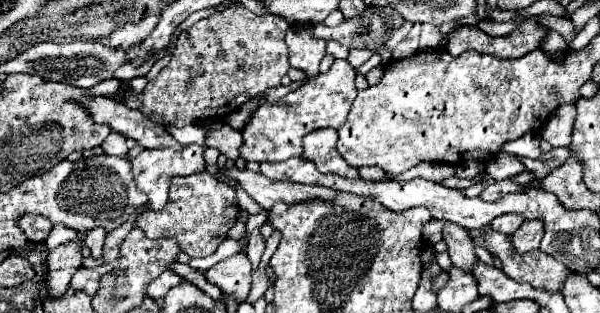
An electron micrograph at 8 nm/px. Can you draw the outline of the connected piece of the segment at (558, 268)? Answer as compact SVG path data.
M485 226L481 232L485 232L487 250L501 260L503 272L511 280L531 284L537 290L561 292L561 284L565 284L565 276L569 274L569 268L565 264L557 262L553 256L541 250L517 254L511 244L511 238L493 232L489 226Z

